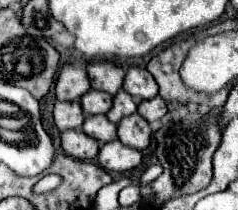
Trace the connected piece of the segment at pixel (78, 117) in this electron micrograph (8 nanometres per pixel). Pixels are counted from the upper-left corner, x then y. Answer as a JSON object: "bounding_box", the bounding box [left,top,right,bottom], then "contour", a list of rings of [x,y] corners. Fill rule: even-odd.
{"bounding_box":[53,101,85,131],"contour":[[[57,101],[53,109],[53,119],[59,131],[65,131],[65,129],[81,129],[85,115],[81,111],[79,101],[67,101],[67,103]]]}

